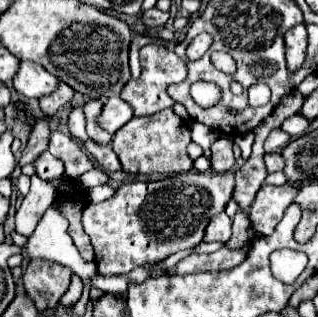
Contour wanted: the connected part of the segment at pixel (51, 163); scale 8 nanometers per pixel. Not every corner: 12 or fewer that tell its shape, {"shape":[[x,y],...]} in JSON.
{"shape":[[44,152],[33,163],[42,180],[64,174],[64,162]]}

